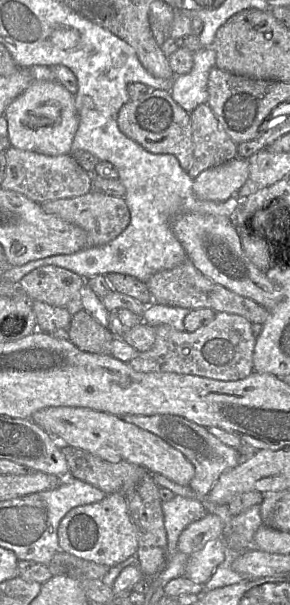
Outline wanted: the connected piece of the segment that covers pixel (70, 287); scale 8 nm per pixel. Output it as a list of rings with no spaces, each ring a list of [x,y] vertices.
[[[55,265],[38,267],[27,273],[20,285],[33,301],[42,301],[56,307],[71,308],[78,303],[85,279]]]

